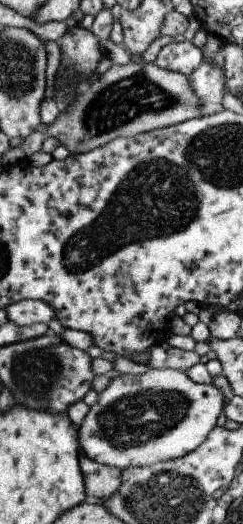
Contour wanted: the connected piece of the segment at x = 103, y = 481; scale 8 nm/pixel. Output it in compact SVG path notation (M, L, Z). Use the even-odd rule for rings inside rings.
M80 448L80 465L83 469L84 479L87 486L87 495L105 502L120 491L124 479L122 479L122 469L109 465L102 465L99 461L94 461Z

